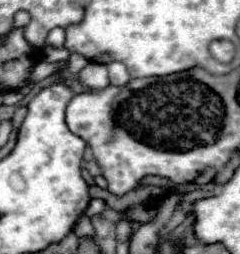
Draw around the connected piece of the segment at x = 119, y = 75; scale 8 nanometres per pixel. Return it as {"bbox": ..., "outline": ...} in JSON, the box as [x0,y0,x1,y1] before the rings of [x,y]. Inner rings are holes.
{"bbox":[106,61,130,87],"outline":[[[120,61],[108,63],[106,69],[108,69],[108,73],[110,73],[110,83],[112,83],[112,85],[118,85],[118,87],[120,87],[120,85],[126,85],[126,83],[130,81],[130,75],[128,75],[126,67],[124,67]]]}

